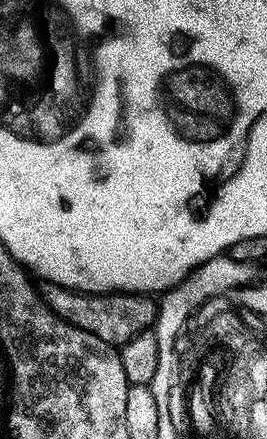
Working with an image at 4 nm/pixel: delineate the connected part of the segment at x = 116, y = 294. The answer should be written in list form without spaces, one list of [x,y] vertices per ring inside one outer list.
[[[45,284],[42,289],[47,303],[64,321],[82,331],[90,331],[90,335],[98,335],[107,345],[119,347],[128,341],[135,333],[151,330],[156,324],[158,301],[155,296],[142,293],[129,293],[127,291],[113,291],[111,293],[83,294],[75,289],[65,289],[63,285]]]

